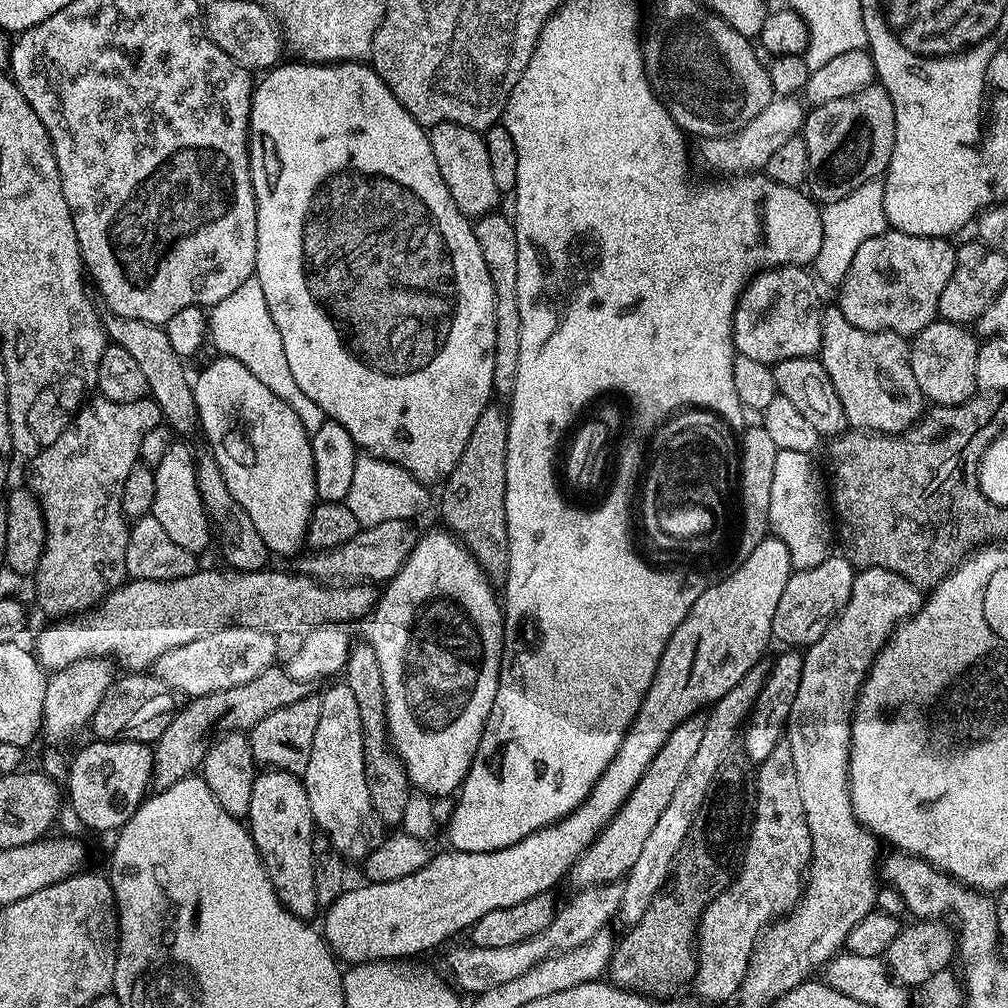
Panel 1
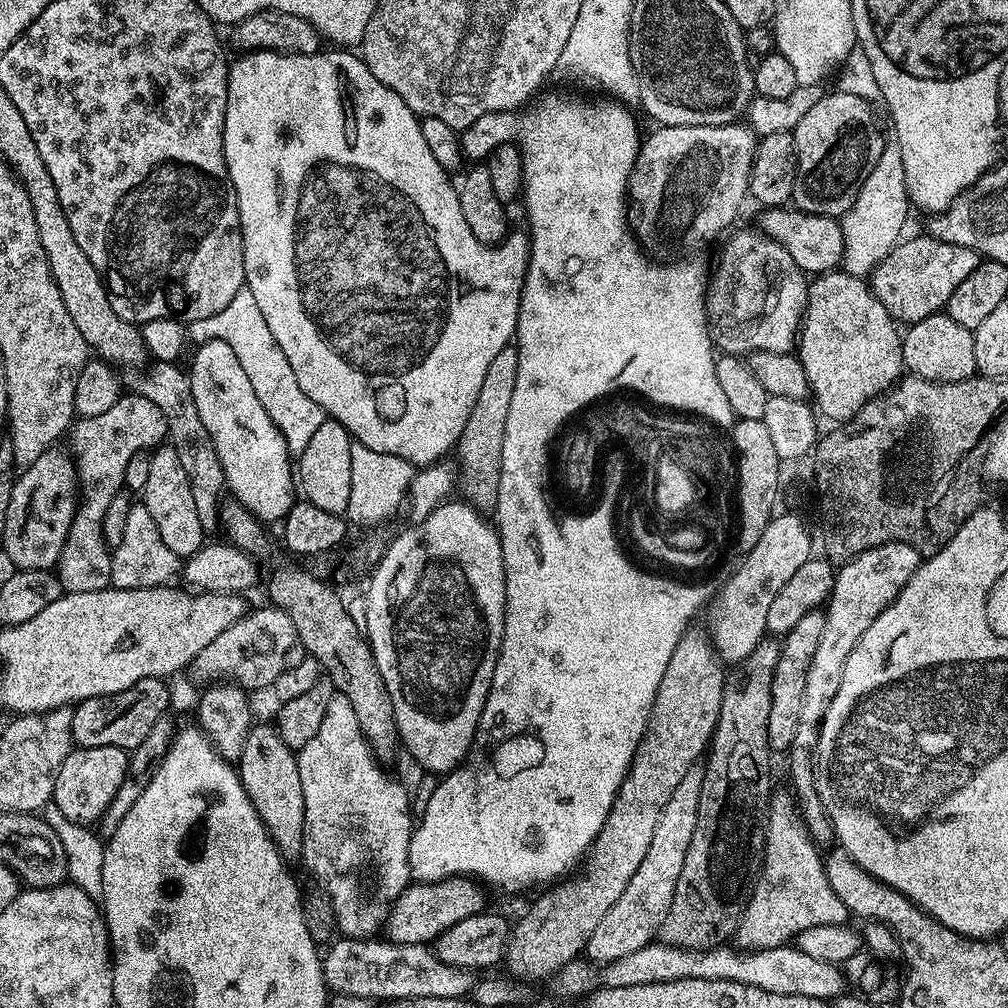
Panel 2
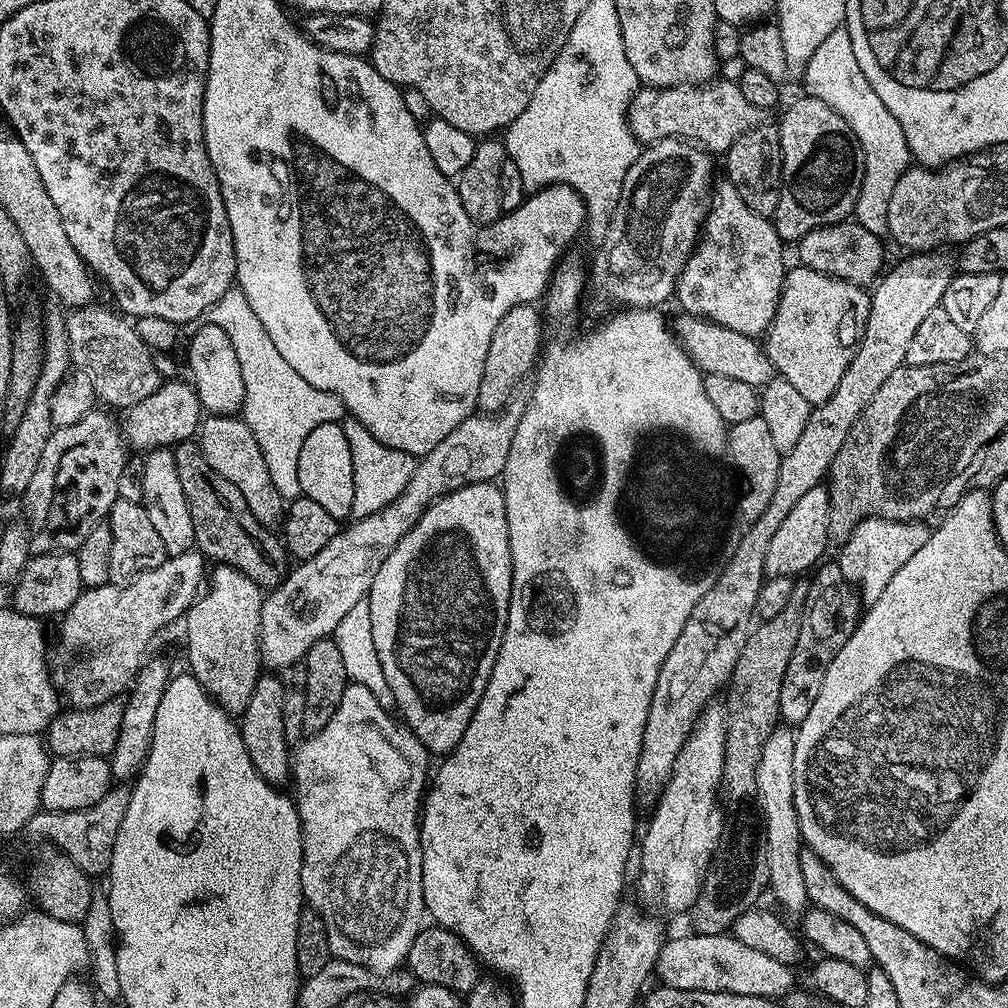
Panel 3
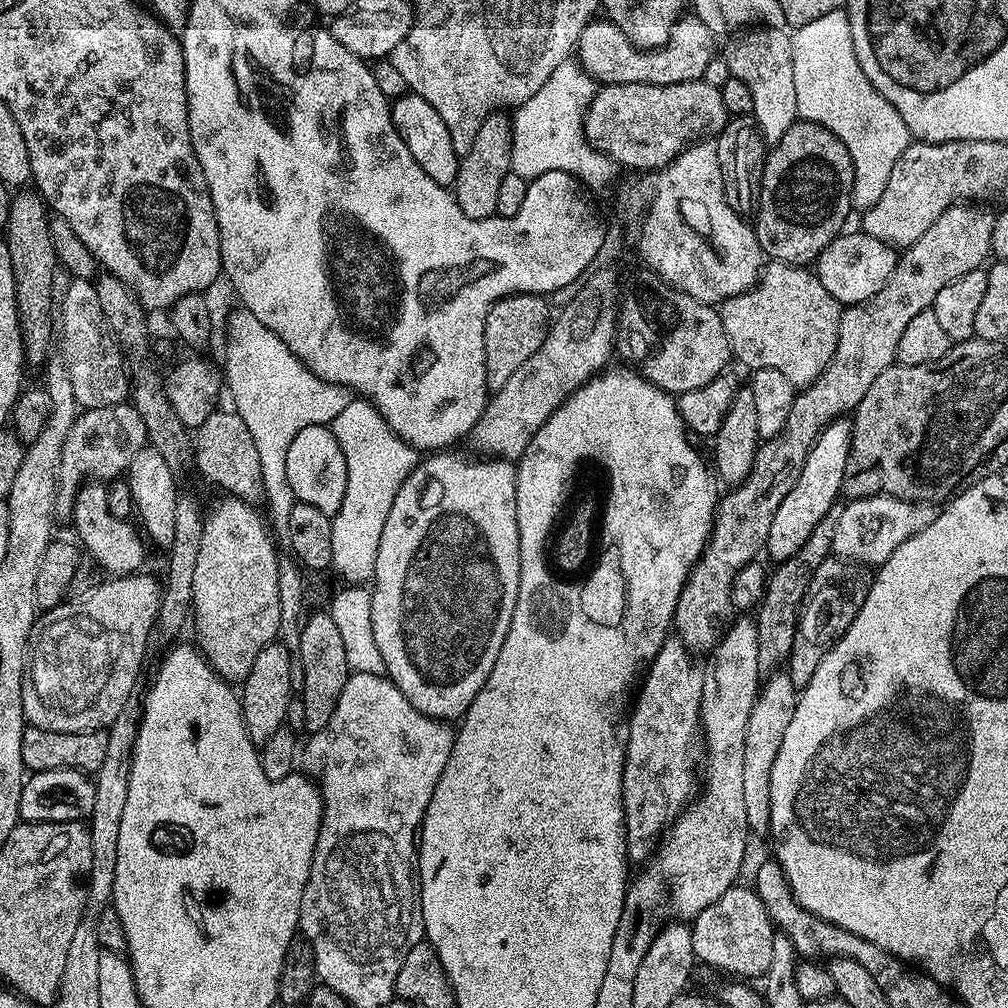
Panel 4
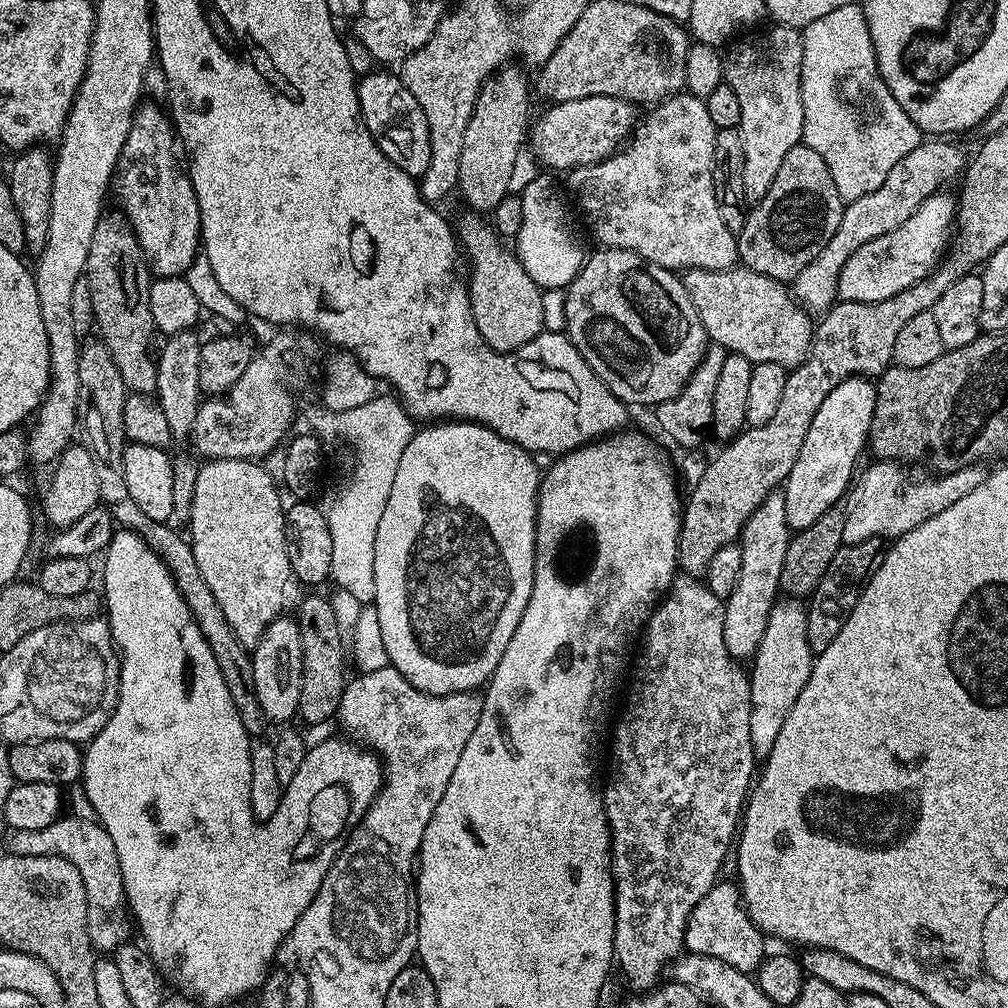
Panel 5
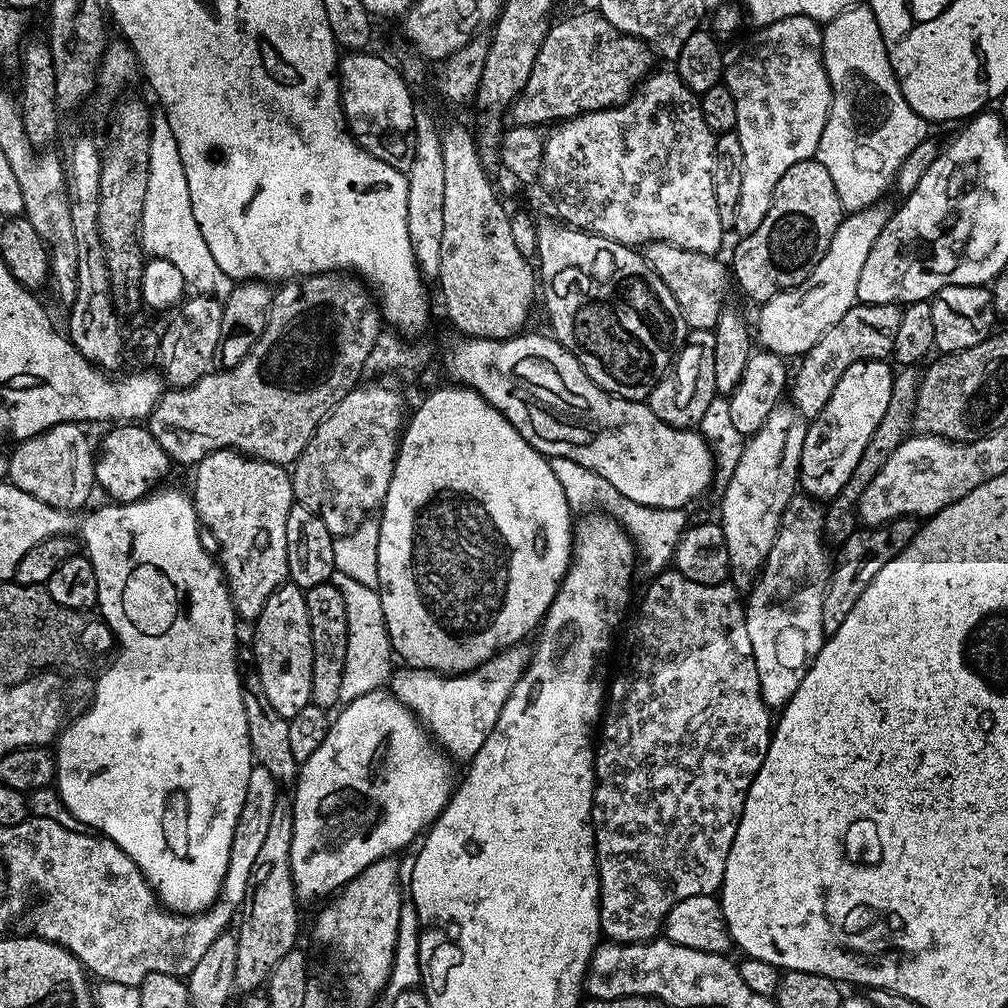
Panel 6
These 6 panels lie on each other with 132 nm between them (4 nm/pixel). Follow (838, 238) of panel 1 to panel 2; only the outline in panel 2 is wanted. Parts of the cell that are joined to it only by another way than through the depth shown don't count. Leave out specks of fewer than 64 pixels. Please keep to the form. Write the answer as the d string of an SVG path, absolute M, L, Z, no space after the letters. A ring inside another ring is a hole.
M888 142L882 150L882 158L878 158L878 166L870 170L870 178L862 182L858 198L854 198L850 210L846 210L840 220L844 239L843 271L861 278L871 277L878 262L882 262L882 258L886 258L886 254L890 254L890 250L905 235L904 223L908 220L908 208L910 201L906 170L902 166L902 150L895 142Z

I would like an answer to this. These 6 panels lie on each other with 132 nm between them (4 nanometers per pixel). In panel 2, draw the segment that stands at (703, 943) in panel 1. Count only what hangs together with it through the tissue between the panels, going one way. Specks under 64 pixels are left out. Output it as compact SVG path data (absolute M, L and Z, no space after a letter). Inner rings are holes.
M779 792L768 801L764 864L734 937L735 947L750 952L787 945L810 927L847 925L850 920L848 908L827 880L825 857L809 836L795 801Z

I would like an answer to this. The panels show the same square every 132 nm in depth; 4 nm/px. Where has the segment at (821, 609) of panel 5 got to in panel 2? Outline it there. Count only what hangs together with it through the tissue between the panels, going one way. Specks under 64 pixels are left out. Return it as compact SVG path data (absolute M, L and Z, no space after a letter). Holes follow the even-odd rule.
M823 611L806 614L798 621L798 626L783 637L780 645L778 666L774 668L774 686L770 686L770 726L768 727L768 747L773 753L787 753L794 742L794 733L798 730L798 717L801 716L802 698L806 691L806 672L810 670L810 660L818 642L822 642L822 630L826 630L826 618Z

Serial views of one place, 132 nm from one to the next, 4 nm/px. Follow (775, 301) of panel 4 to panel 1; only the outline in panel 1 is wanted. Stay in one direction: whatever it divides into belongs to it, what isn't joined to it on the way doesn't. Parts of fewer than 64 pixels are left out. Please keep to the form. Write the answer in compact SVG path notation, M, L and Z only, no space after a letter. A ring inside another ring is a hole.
M839 306L822 312L822 342L818 358L838 390L842 410L853 429L895 434L904 432L920 419L926 408L922 390L910 370L909 341L893 332L867 332L850 326Z

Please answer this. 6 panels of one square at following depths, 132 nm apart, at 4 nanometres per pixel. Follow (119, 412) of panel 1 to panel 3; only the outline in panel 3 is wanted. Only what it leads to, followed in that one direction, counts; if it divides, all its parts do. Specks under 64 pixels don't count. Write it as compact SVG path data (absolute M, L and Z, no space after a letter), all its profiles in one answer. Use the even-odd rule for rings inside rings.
M165 379L160 388L150 394L150 398L142 398L142 402L128 405L123 413L122 431L125 441L131 447L133 444L143 450L166 448L180 444L183 440L191 440L197 435L202 421L200 393L185 380Z

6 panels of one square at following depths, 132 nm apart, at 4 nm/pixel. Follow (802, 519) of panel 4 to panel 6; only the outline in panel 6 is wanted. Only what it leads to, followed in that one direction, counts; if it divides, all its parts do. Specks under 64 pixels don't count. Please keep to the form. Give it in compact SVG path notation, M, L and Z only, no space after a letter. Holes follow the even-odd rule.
M887 359L854 362L838 378L838 386L834 386L826 406L822 406L822 414L811 417L806 442L802 442L798 484L813 500L830 502L850 482L850 474L854 474L866 442L870 442L870 434L874 434L882 414L886 414L886 406L890 406L894 368L888 363Z

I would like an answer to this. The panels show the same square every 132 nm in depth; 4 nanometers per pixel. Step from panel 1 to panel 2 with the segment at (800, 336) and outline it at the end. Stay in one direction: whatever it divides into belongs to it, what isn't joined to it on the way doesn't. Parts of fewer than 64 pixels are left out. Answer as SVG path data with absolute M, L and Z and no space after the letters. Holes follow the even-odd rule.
M735 232L727 237L716 268L714 264L711 269L704 297L713 345L721 353L741 358L758 350L792 352L808 301L806 274L781 244L763 232Z

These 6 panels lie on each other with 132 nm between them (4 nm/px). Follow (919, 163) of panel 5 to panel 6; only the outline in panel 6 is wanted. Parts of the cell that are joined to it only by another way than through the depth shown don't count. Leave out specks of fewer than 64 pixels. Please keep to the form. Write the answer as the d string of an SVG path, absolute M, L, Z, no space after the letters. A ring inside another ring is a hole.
M877 202L857 212L849 212L834 230L822 262L810 270L810 274L798 286L774 294L774 298L759 305L760 313L754 320L754 340L765 352L773 352L785 358L799 358L816 345L818 338L830 330L858 303L858 274L866 263L866 254L872 243L882 234L890 215L884 202Z

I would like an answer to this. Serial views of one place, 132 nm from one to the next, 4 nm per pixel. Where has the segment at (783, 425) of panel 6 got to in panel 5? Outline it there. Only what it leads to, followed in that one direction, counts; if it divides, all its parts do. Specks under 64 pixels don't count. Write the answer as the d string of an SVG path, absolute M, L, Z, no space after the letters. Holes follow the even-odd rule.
M777 490L765 498L762 506L754 510L754 514L750 514L750 518L740 531L738 543L742 550L742 570L738 570L734 594L730 594L724 601L726 650L737 662L744 662L755 656L762 642L766 622L770 622L770 610L781 595L782 562L786 562L789 539L786 502L783 491Z

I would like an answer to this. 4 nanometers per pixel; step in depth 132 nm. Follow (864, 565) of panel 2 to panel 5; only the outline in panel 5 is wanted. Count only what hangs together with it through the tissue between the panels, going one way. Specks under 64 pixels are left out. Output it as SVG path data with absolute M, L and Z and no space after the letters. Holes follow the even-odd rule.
M872 462L864 473L859 473L846 496L847 508L842 526L845 544L866 542L870 538L905 536L914 530L914 526L922 526L926 518L934 518L934 514L942 514L942 510L954 506L954 502L966 498L966 494L976 489L986 475L984 464L971 464L932 476L911 476L904 468L907 467L896 462Z

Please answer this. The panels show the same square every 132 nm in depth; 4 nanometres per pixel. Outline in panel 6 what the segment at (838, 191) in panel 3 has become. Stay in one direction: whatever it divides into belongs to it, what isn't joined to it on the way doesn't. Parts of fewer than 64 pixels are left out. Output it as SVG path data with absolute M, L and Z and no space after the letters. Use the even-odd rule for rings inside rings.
M815 158L790 166L790 170L782 174L778 186L774 186L774 198L770 202L770 210L766 210L766 218L762 218L762 226L758 226L754 234L739 237L735 241L736 249L730 259L730 272L735 287L737 284L755 302L763 302L774 298L774 294L782 290L798 286L808 277L810 270L822 262L822 254L826 254L830 238L834 238L834 230L838 230L845 215L843 206L838 202L838 190L834 190L834 181L830 179L826 166L822 166Z

